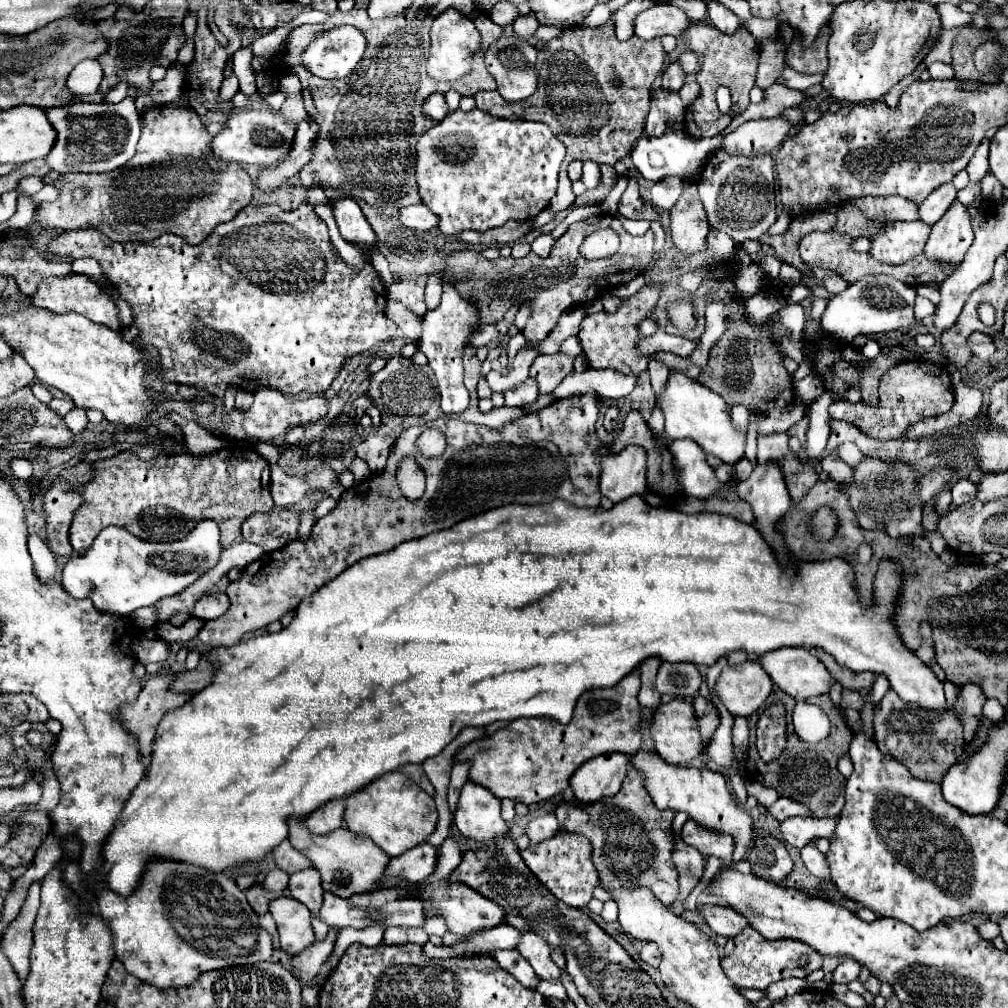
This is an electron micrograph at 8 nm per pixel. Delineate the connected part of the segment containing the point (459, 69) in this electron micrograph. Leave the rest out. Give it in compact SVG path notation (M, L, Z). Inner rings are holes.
M450 7L444 13L440 13L430 27L430 53L426 59L426 73L434 81L454 81L470 72L470 61L474 57L474 53L478 51L482 37L476 31L474 23L472 21L466 23L466 21L468 21L468 15L464 15L464 11ZM444 15L446 15L446 19L444 19ZM446 21L448 21L448 25L446 25Z

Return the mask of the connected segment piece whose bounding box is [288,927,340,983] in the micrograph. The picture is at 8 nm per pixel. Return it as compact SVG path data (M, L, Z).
M330 927L324 941L314 941L314 943L312 943L310 947L306 947L300 955L294 955L294 957L288 961L288 967L298 969L298 975L300 975L300 981L302 981L302 983L310 983L310 981L320 983L320 981L322 981L318 975L320 975L322 963L326 961L326 957L328 957L328 955L332 953L332 949L334 949L334 943L336 943L338 933L340 933L338 927Z

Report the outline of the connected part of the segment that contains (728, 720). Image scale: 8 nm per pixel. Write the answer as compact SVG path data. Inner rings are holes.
M722 703L718 705L718 711L720 711L722 721L720 721L720 727L714 733L714 739L706 747L706 755L716 765L730 769L732 763L734 763L734 749L732 749L732 737L730 737L730 729L732 729L732 723L734 723L734 715L730 715L724 709Z

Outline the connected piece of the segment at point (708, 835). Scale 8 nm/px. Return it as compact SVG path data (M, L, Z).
M688 819L682 827L682 841L686 845L696 847L704 857L714 855L714 857L724 859L726 863L732 863L734 839L728 833L700 827L694 819Z

